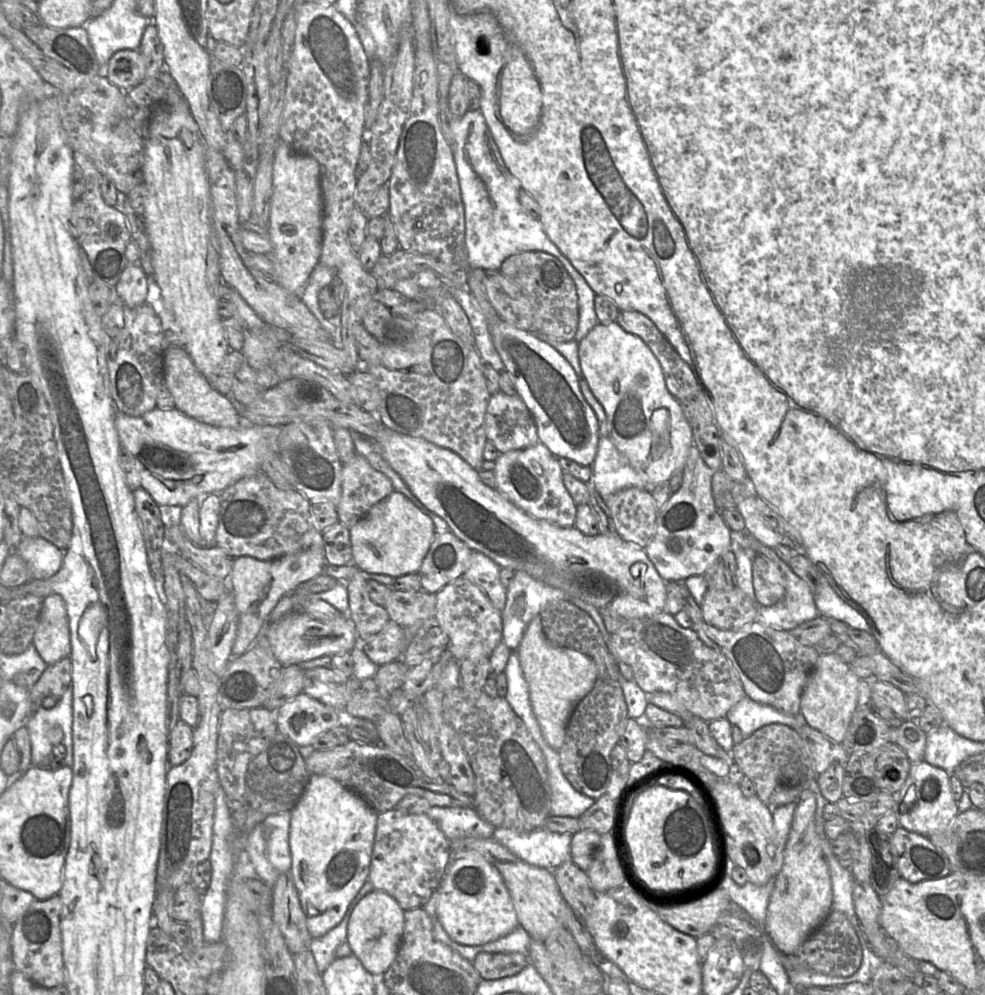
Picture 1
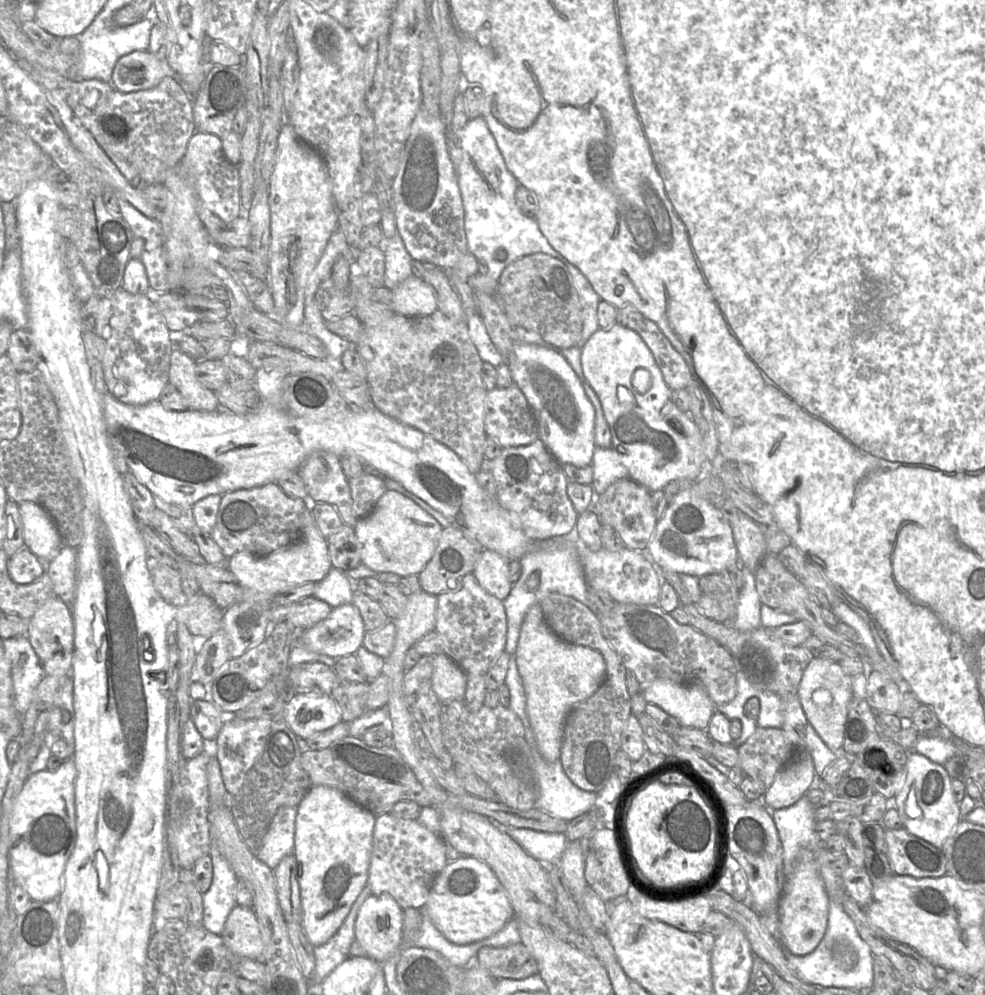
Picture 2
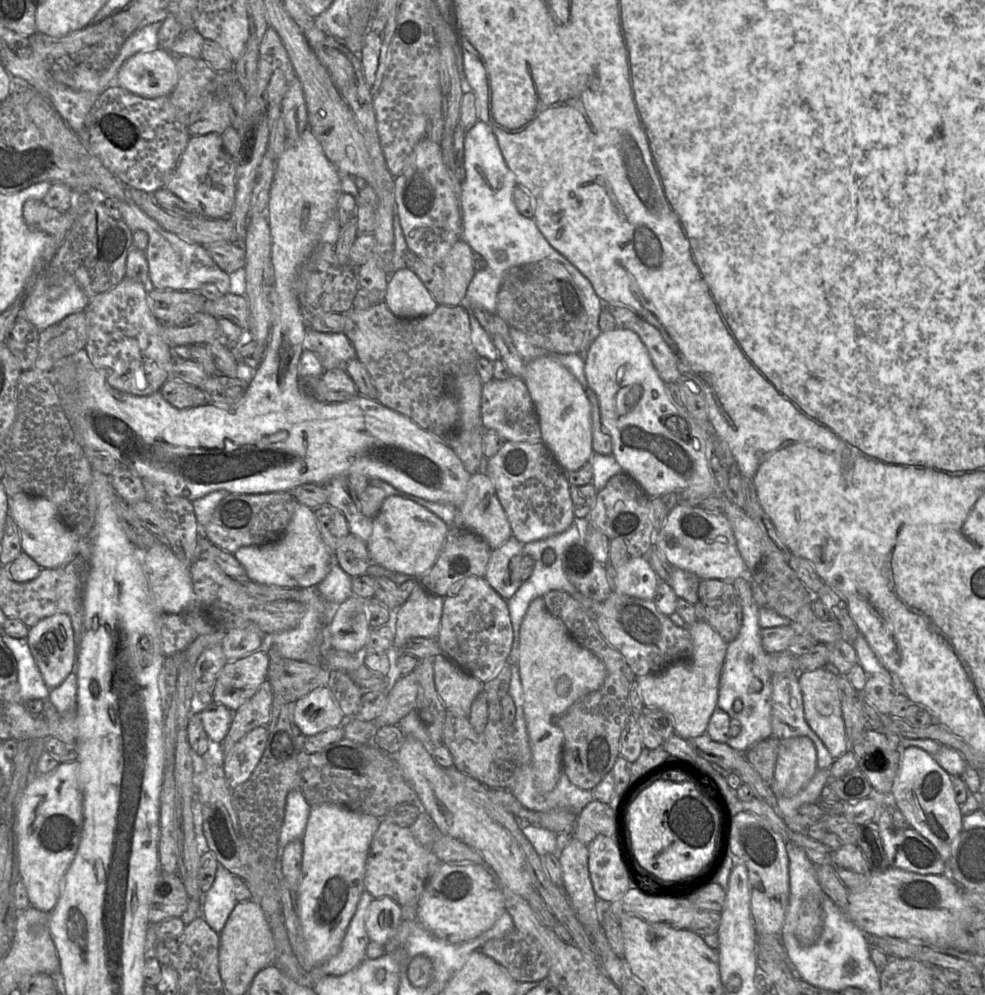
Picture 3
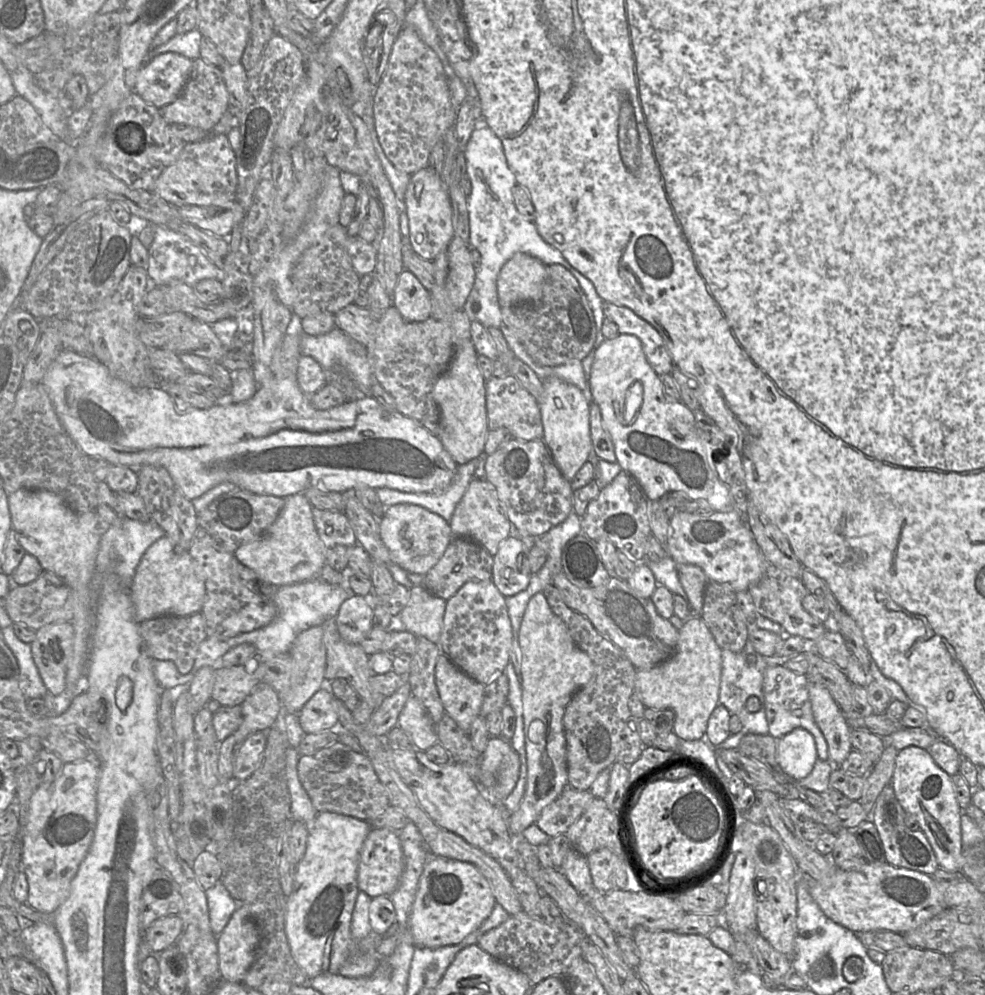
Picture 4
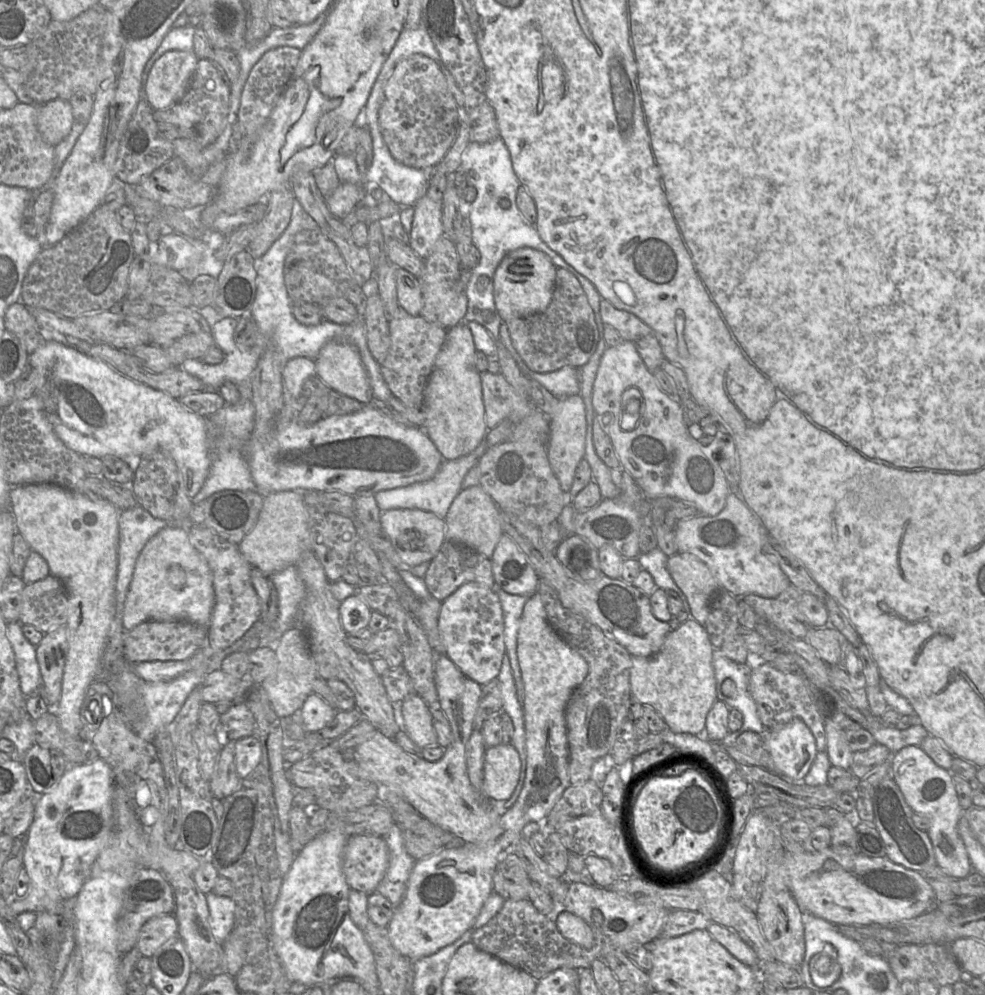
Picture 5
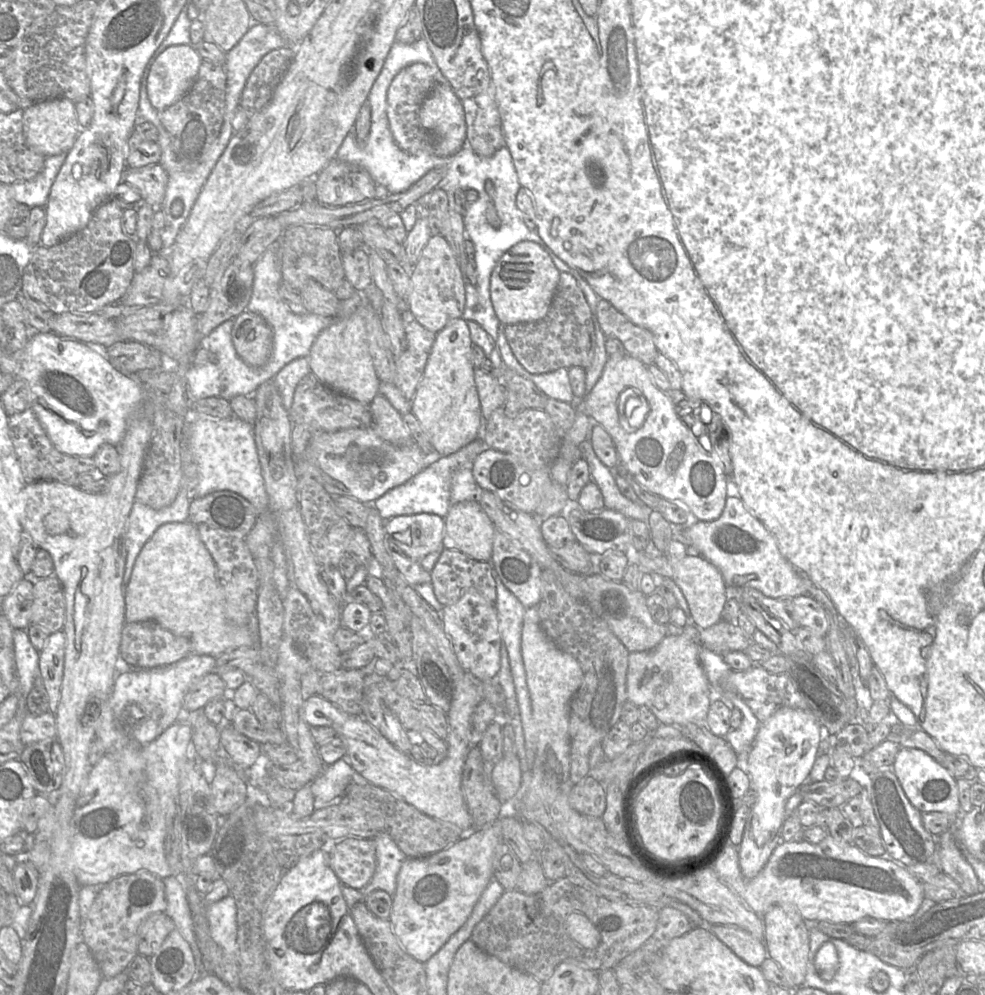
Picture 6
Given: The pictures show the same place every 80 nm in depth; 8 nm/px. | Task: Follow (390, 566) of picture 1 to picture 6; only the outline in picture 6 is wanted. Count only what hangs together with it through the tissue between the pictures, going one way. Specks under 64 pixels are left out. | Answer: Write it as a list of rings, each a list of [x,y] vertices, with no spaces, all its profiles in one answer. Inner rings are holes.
[[[432,513],[394,516],[385,521],[385,531],[410,558],[420,561],[443,547],[445,520]]]

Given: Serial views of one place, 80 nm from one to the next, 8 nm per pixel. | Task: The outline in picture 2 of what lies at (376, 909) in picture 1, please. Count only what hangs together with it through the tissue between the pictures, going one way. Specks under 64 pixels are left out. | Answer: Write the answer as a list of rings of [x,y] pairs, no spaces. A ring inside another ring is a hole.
[[[370,895],[355,921],[355,941],[371,959],[383,963],[403,946],[403,910],[389,895]]]

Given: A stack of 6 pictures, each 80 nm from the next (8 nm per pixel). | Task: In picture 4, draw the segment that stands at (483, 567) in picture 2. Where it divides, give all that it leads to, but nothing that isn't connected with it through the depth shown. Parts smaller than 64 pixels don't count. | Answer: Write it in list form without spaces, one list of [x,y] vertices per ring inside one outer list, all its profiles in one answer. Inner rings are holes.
[[[511,534],[500,543],[493,556],[491,580],[504,597],[516,595],[528,587],[532,574],[527,553],[522,539]]]

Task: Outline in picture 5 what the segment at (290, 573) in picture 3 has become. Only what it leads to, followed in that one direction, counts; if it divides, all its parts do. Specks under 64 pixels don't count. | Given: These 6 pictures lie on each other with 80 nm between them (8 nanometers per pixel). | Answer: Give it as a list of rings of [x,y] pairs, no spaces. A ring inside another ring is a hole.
[[[278,491],[262,494],[265,497],[258,521],[238,547],[252,567],[273,575],[295,565],[305,550],[312,549],[312,533],[302,492]]]

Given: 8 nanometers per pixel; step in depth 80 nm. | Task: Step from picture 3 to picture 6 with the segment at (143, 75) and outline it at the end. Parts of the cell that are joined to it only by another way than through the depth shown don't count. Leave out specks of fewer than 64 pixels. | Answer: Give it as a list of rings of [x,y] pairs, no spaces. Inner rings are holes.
[[[192,44],[166,48],[154,61],[147,81],[152,106],[163,110],[184,96],[199,72],[202,58]]]

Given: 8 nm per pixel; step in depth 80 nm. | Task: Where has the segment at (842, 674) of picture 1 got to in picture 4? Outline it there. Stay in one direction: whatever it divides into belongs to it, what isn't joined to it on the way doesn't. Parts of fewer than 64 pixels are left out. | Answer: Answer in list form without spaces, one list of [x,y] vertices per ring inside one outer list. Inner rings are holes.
[[[808,681],[808,690],[815,722],[827,742],[829,761],[840,766],[853,749],[850,742],[851,729],[826,688]]]

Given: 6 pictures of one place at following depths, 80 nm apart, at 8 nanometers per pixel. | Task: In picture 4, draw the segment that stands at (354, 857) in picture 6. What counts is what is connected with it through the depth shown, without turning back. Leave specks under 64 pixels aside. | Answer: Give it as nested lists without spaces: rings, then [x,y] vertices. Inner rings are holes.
[[[388,828],[371,829],[360,851],[357,883],[359,891],[365,892],[371,898],[389,896],[397,889],[404,870],[404,855],[399,831]]]

